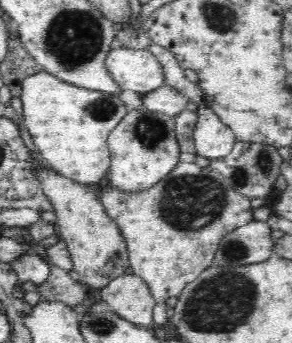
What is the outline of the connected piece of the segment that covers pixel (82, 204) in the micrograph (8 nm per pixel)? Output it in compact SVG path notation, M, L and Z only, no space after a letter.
M31 150L30 157L31 164L33 164L33 178L37 180L37 186L39 186L38 192L44 194L46 200L50 202L50 206L52 206L52 212L54 212L54 218L56 218L56 234L66 244L73 264L72 269L78 272L80 280L86 282L90 288L102 288L105 284L108 284L109 280L112 280L112 277L124 274L129 266L127 244L116 221L108 215L100 198L88 188L88 185L62 175L52 165L48 164L44 157L31 155Z

